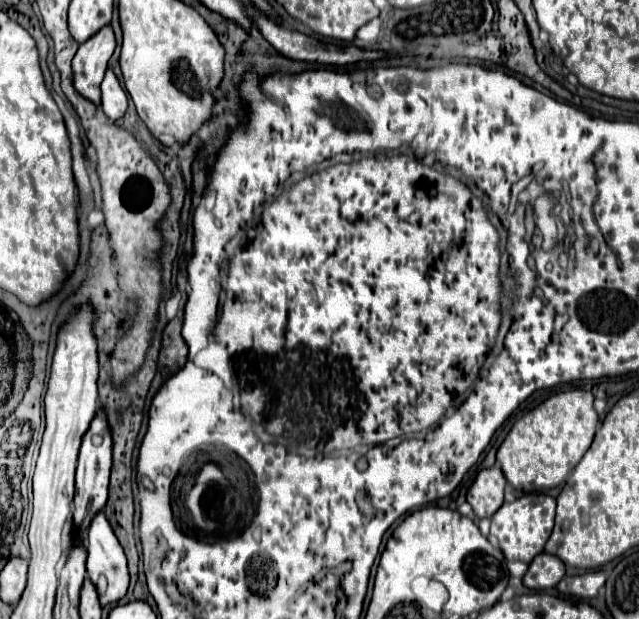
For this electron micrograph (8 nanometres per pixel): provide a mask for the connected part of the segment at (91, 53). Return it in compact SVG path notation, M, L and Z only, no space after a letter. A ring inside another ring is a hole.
M105 25L103 29L99 29L99 33L95 33L85 43L79 45L79 51L73 59L75 89L83 97L97 101L97 105L101 103L99 85L103 81L107 61L111 59L115 45L117 45L117 41L115 41L113 29L111 29L111 25Z

